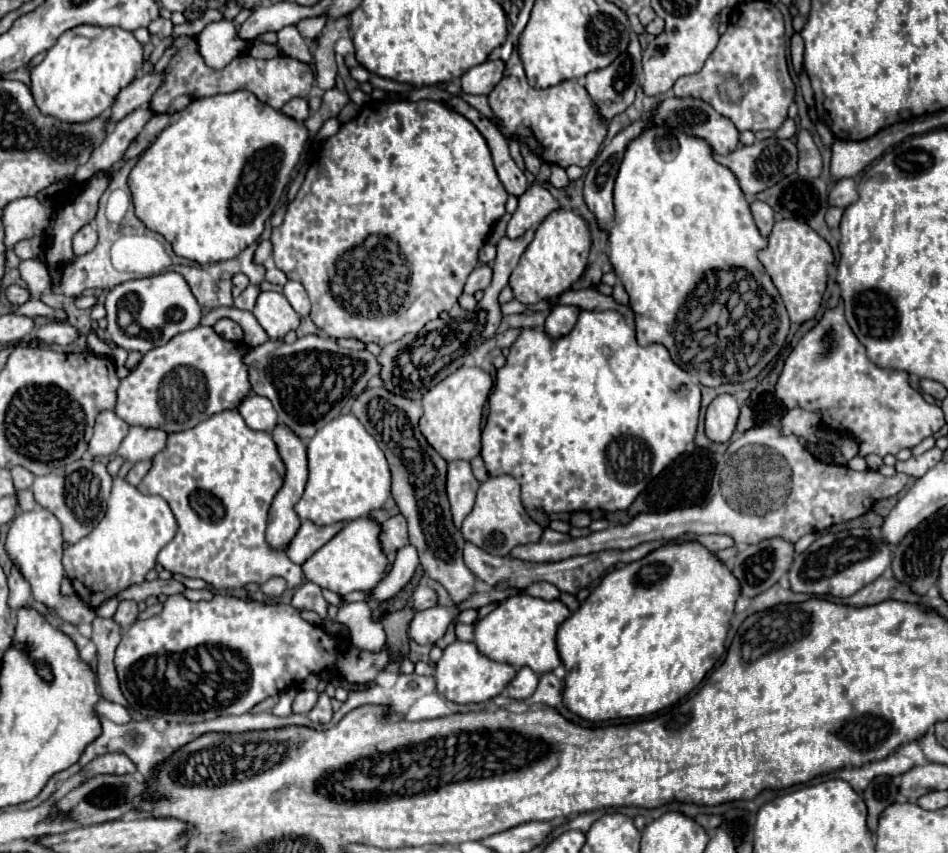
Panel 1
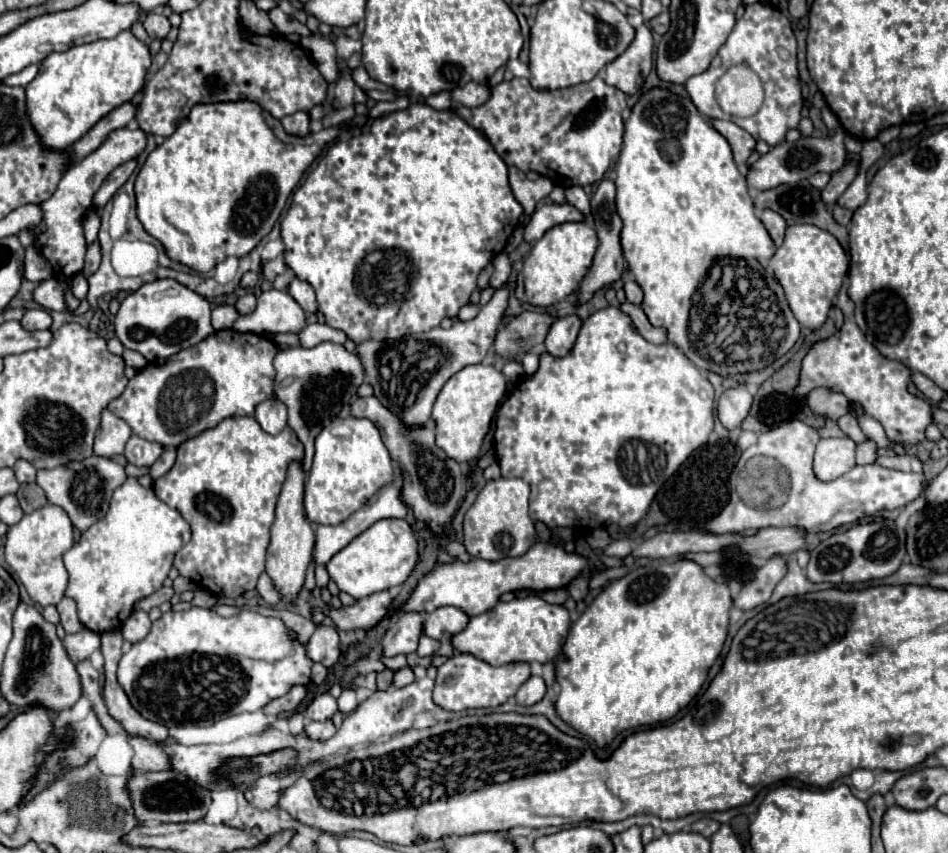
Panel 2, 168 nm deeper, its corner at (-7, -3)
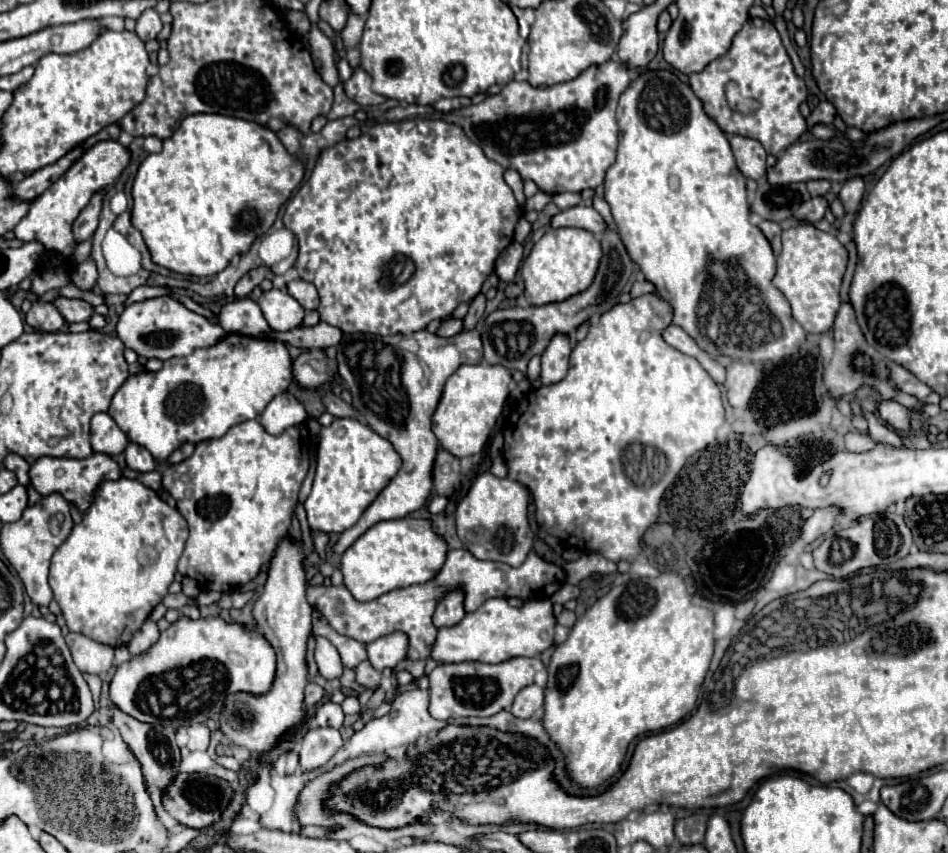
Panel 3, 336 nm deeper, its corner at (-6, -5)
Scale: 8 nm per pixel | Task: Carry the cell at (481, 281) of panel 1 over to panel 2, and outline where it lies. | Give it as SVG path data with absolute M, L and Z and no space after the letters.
M499 253L495 259L493 259L493 275L491 275L491 287L499 289L501 285L507 283L511 275L511 261L509 261L509 255L507 253Z

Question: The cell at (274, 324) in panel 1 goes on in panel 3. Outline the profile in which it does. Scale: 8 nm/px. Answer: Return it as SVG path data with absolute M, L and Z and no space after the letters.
M284 289L264 291L258 299L258 305L262 309L264 319L274 331L290 331L302 325L302 319L306 315L302 305Z

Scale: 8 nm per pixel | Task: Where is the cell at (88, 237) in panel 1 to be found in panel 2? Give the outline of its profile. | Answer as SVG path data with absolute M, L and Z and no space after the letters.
M95 241L93 245L87 247L87 255L85 255L85 267L83 267L83 275L89 277L93 275L97 269L99 269L99 263L101 263L101 249L99 249L99 243Z

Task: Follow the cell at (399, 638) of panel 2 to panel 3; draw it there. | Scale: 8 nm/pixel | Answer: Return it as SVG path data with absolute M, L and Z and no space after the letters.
M396 631L394 635L384 635L382 639L376 639L366 647L368 661L374 669L392 669L396 663L406 659L406 635L402 631Z

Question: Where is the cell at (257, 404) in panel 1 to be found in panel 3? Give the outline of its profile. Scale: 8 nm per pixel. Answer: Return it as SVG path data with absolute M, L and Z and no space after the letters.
M282 393L282 395L276 395L266 405L266 409L258 417L258 421L270 435L280 435L284 429L304 423L306 417L308 415L306 415L302 403L294 395Z

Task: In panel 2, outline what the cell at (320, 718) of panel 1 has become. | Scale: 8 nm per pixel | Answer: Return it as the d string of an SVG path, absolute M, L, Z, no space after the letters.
M311 721L309 725L305 725L305 735L315 741L327 741L335 735L335 731L337 729L333 721Z

